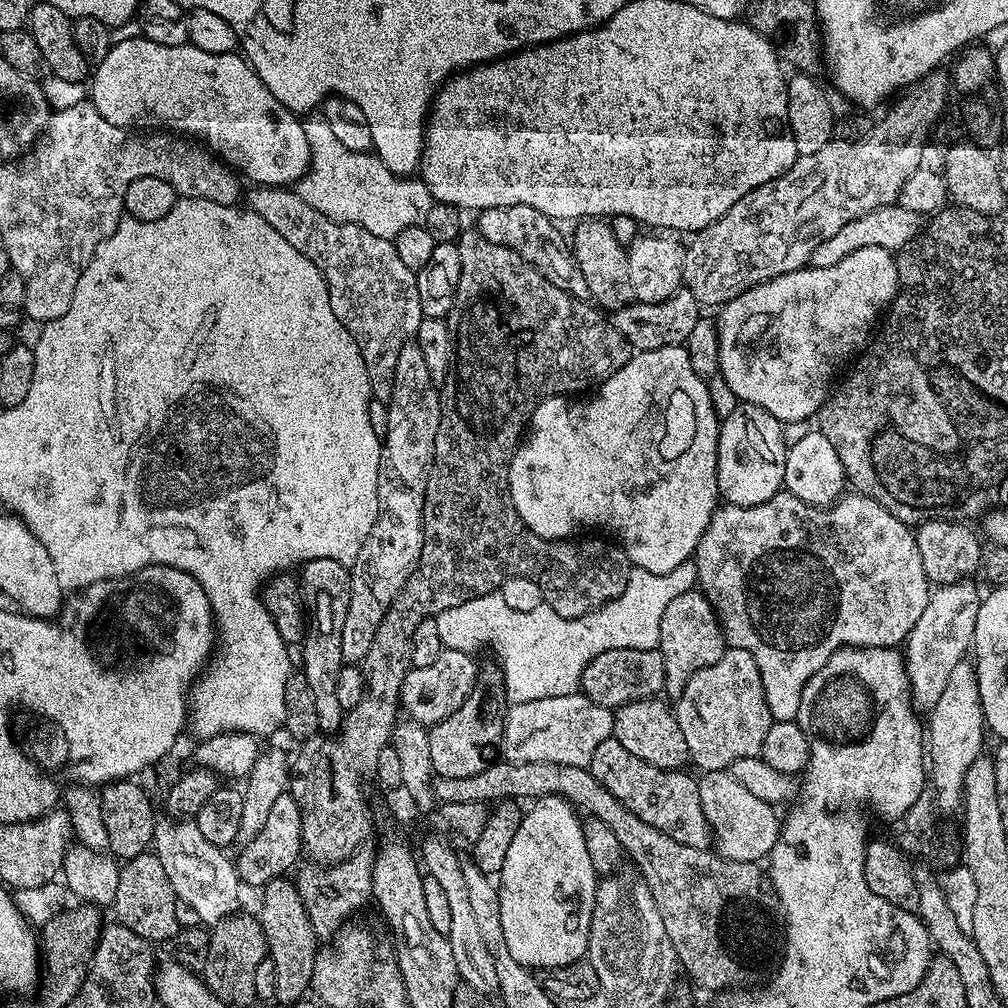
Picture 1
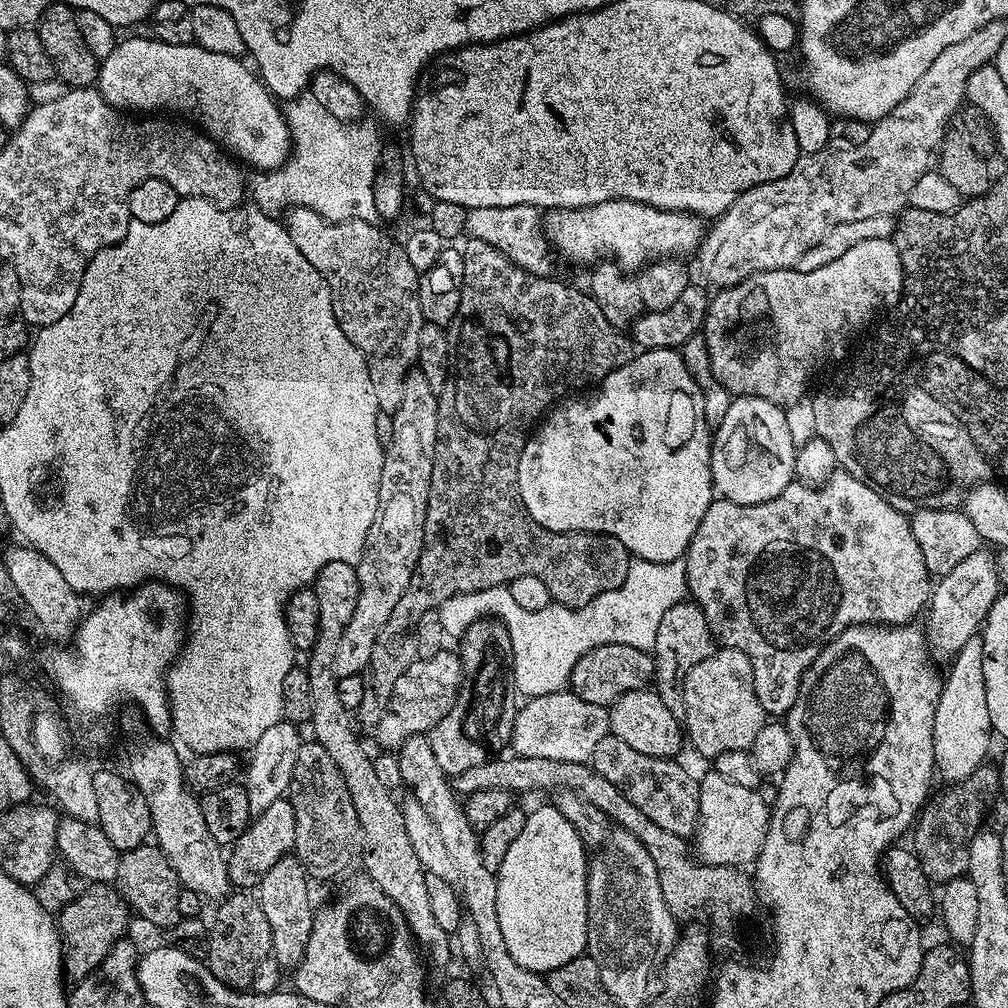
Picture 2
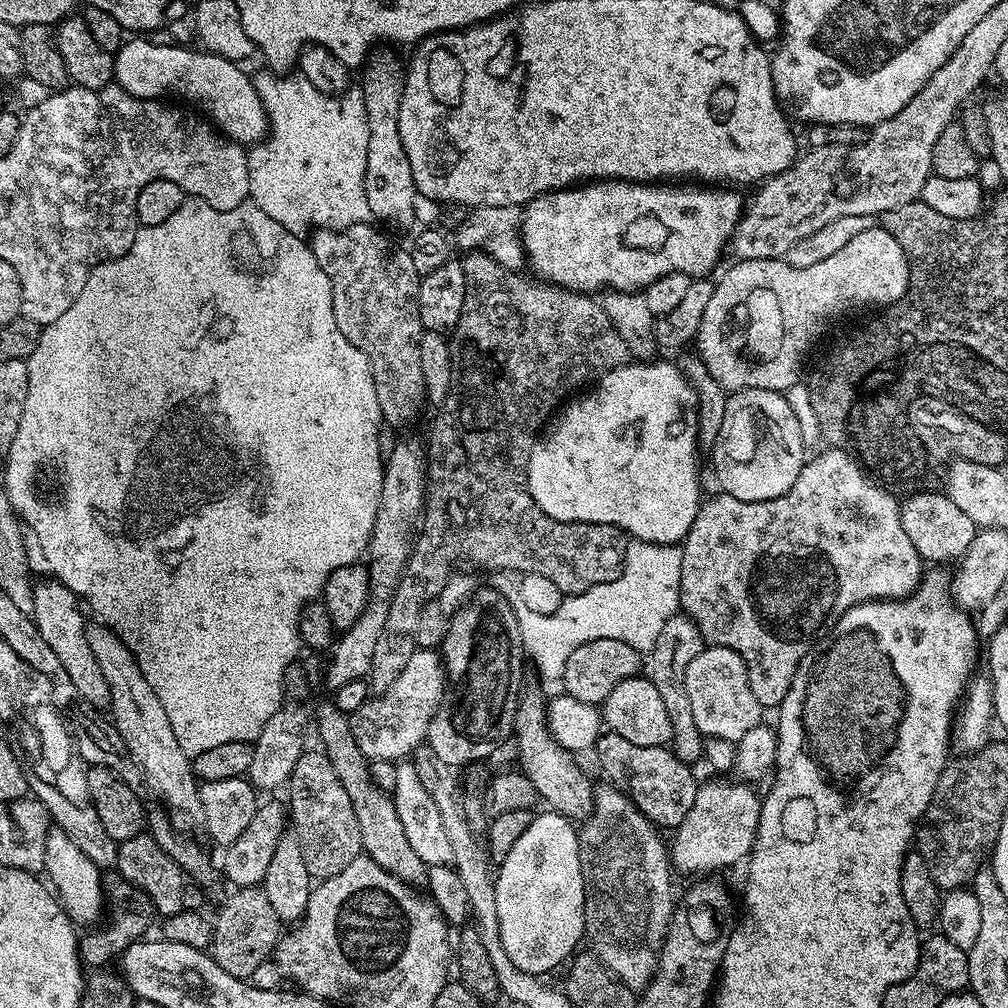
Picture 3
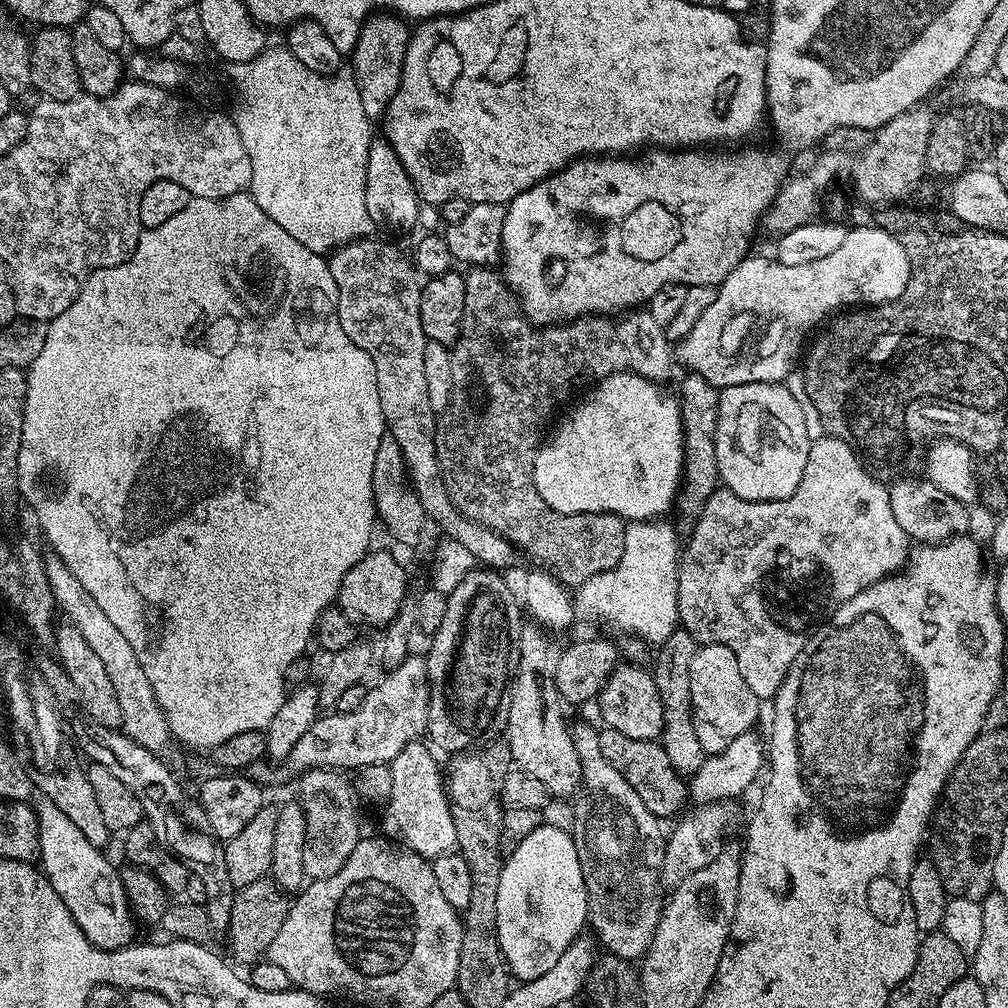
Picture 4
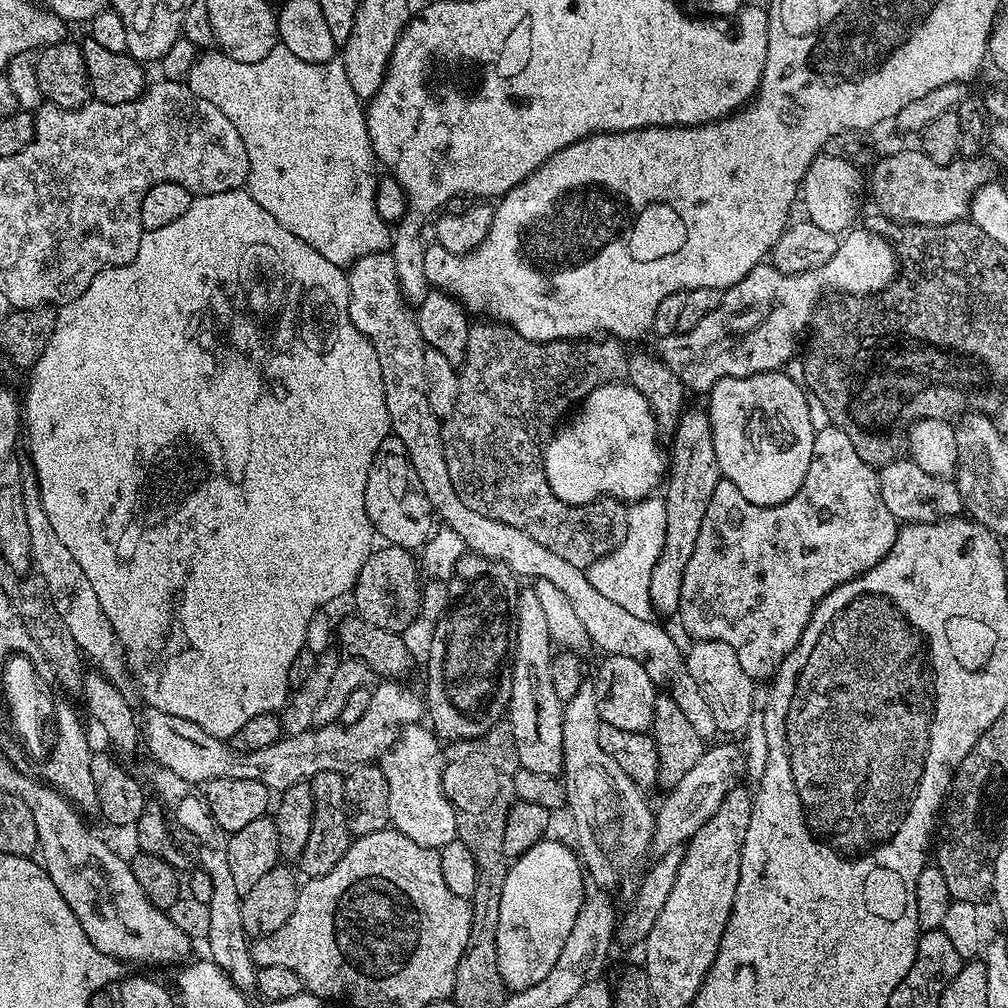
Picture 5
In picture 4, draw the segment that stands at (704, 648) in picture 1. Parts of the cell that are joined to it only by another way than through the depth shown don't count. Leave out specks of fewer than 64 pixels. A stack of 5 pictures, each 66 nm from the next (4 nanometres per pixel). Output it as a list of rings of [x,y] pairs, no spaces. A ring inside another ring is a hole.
[[[682,627],[666,638],[666,642],[659,645],[656,668],[651,669],[654,682],[660,691],[660,701],[664,711],[664,730],[662,743],[666,750],[666,758],[670,758],[670,766],[685,778],[690,778],[700,769],[706,759],[702,745],[698,742],[696,729],[697,717],[694,715],[692,695],[690,694],[690,670],[688,663],[694,658],[698,645],[696,639]]]

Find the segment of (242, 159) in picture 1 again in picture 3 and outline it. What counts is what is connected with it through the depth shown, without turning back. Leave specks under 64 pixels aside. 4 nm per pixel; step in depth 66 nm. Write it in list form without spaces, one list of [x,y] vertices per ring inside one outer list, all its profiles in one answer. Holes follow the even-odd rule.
[[[152,38],[129,39],[114,53],[114,80],[123,92],[140,100],[185,100],[180,102],[199,110],[229,140],[238,144],[255,146],[265,139],[268,115],[256,93],[253,77],[247,76],[237,61],[192,46],[175,42],[155,44],[148,39]]]

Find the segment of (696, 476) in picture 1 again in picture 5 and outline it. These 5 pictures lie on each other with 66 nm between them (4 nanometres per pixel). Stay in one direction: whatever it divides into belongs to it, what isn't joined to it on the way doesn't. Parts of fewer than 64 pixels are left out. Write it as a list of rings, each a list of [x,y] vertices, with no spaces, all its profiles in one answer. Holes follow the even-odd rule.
[[[598,390],[575,409],[572,424],[565,423],[549,440],[544,448],[546,482],[567,504],[589,504],[602,496],[625,502],[645,500],[661,487],[666,476],[666,456],[660,453],[654,414],[638,390],[628,392],[628,412],[596,412],[592,408],[596,402]]]

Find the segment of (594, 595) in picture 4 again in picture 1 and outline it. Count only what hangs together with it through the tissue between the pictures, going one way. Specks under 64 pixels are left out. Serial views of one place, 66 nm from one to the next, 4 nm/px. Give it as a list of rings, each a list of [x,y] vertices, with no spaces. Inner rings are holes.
[[[691,558],[666,574],[650,574],[650,570],[633,567],[626,590],[622,590],[618,598],[576,620],[562,618],[547,606],[525,612],[510,610],[498,590],[470,598],[470,602],[462,602],[462,606],[450,606],[450,610],[442,610],[442,614],[434,618],[445,648],[469,654],[476,654],[479,648],[493,648],[500,663],[503,695],[512,704],[521,704],[538,698],[577,695],[586,666],[590,666],[598,654],[606,654],[606,650],[659,649],[666,606],[670,606],[678,594],[686,594],[696,587],[696,562]]]

